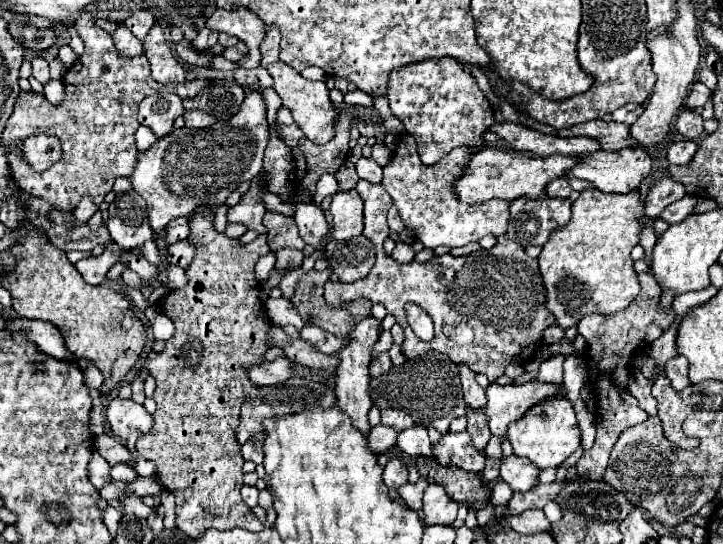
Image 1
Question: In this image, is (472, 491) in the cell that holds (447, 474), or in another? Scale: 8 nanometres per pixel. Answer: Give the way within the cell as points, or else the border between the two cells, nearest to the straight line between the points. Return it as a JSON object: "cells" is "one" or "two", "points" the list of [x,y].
{"cells":"one","points":[[462,477]]}

